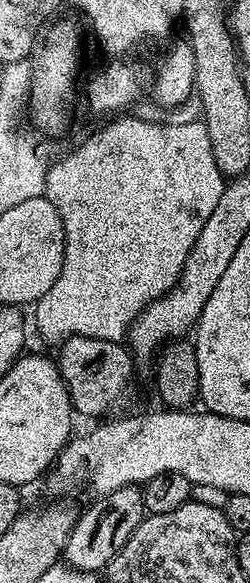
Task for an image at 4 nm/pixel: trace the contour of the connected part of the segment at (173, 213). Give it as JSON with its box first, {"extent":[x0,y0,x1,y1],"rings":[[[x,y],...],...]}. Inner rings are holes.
{"extent":[34,114,227,345],"rings":[[[132,114],[110,119],[109,124],[95,131],[87,137],[71,154],[53,163],[46,169],[43,196],[55,208],[63,224],[65,238],[65,254],[63,268],[59,278],[53,286],[34,303],[35,328],[38,334],[47,342],[60,345],[62,340],[73,334],[91,336],[93,339],[111,340],[121,342],[127,335],[129,327],[146,306],[165,295],[177,283],[181,275],[183,264],[199,236],[203,232],[203,224],[215,212],[215,204],[219,204],[219,196],[223,196],[227,185],[226,175],[219,172],[215,164],[215,156],[211,156],[211,136],[207,136],[204,121],[172,121],[173,124],[160,121],[145,121],[141,116],[133,117]]]}

